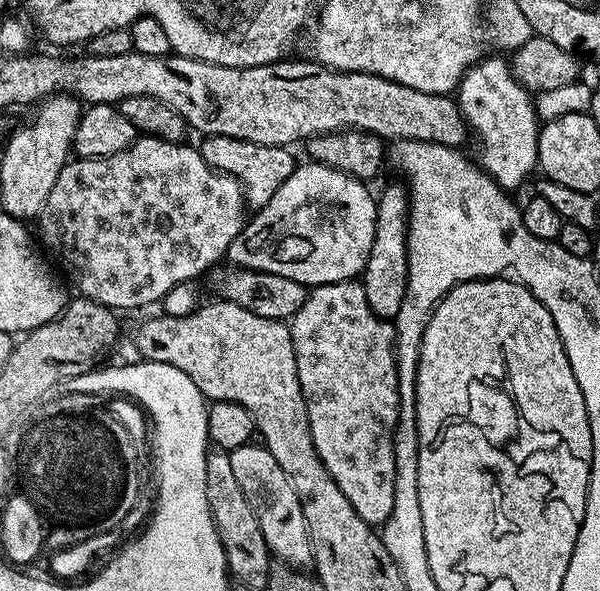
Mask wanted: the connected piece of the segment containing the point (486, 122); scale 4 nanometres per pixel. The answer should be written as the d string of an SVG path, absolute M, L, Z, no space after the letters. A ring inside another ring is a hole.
M481 58L479 62L468 68L460 80L458 88L458 106L460 114L464 116L465 123L480 138L479 166L492 178L505 192L512 193L515 187L520 187L528 179L528 174L537 170L538 164L538 137L541 124L538 122L536 105L533 96L521 83L512 76L509 60Z

